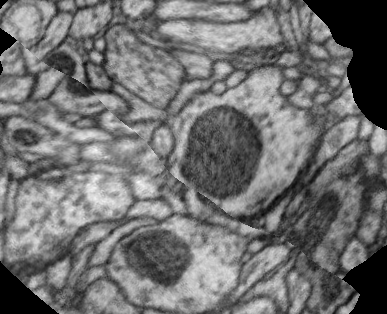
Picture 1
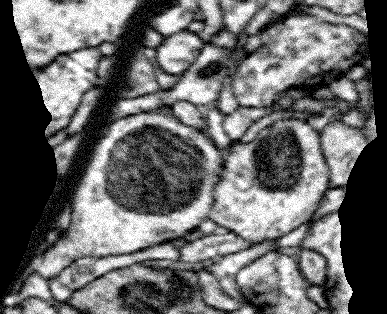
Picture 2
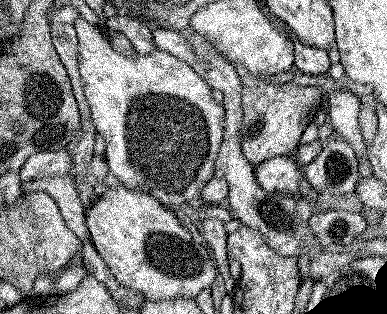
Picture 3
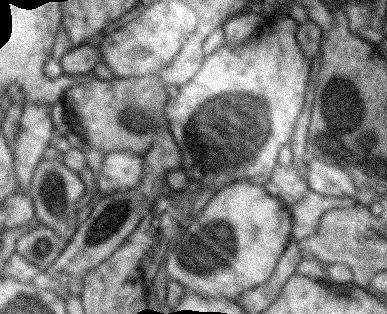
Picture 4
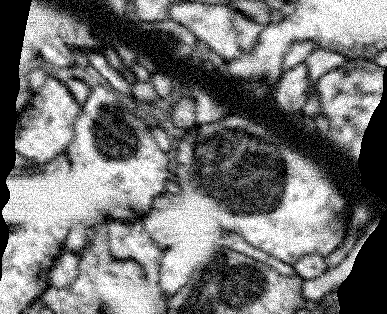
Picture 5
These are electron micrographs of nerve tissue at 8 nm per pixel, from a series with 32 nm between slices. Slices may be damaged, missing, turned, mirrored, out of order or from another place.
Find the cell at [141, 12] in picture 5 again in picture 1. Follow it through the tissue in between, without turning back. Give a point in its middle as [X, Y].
[19, 90]

